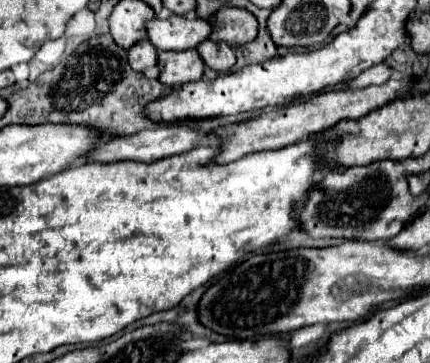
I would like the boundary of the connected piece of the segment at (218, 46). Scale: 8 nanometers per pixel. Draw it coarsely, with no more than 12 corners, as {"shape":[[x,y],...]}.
{"shape":[[207,39],[197,51],[207,67],[225,73],[235,53],[225,43]]}

